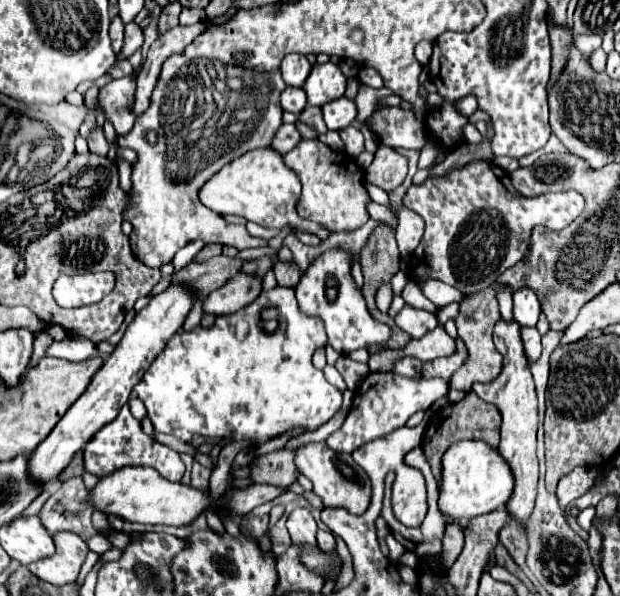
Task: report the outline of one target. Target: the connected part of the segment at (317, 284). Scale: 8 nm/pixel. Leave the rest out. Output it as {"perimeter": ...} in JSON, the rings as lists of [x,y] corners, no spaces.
{"perimeter":[[[333,247],[321,253],[309,269],[303,273],[301,281],[295,287],[299,307],[307,315],[317,315],[325,323],[325,331],[329,337],[329,345],[339,353],[353,351],[353,345],[369,345],[369,343],[383,343],[389,339],[389,325],[375,321],[367,307],[361,291],[355,285],[351,275],[351,255],[343,247]]]}

